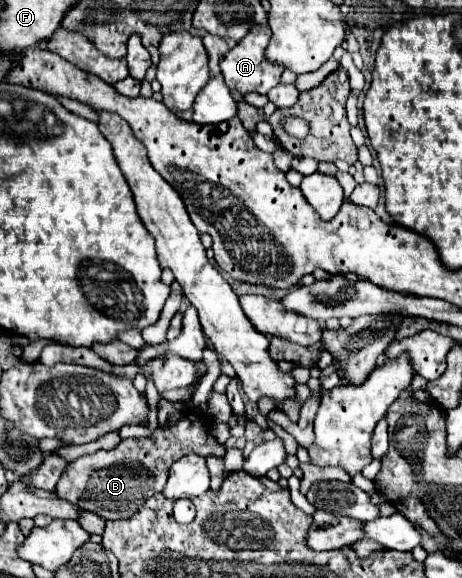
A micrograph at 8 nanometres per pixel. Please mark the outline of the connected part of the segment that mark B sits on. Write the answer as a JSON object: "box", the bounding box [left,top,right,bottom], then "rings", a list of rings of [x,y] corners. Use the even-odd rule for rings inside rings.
{"box":[58,419,226,519],"rings":[[[180,419],[172,427],[158,427],[150,437],[136,437],[120,441],[110,451],[96,451],[82,455],[68,465],[64,475],[58,481],[58,497],[70,503],[78,503],[82,509],[100,515],[102,519],[128,519],[134,515],[134,507],[150,499],[154,493],[160,493],[166,485],[170,465],[184,457],[186,453],[196,453],[204,457],[224,457],[226,447],[216,441],[214,435],[208,435],[206,419]]]}

